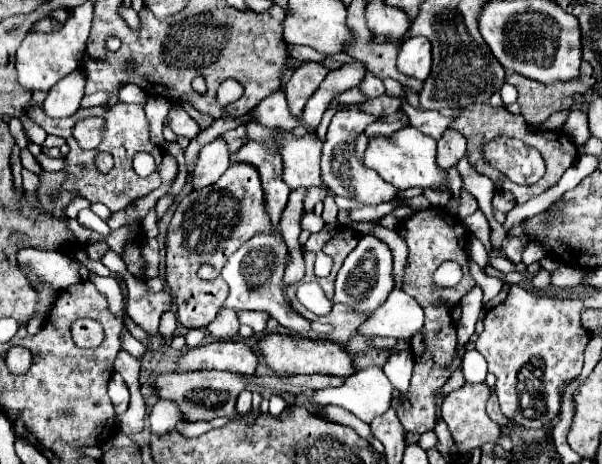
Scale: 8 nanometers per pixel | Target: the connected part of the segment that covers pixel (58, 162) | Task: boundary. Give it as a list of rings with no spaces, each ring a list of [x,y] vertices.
[[[42,152],[36,157],[36,159],[42,171],[56,172],[62,169],[63,166],[66,164],[65,159],[63,157],[55,159],[49,158]]]

